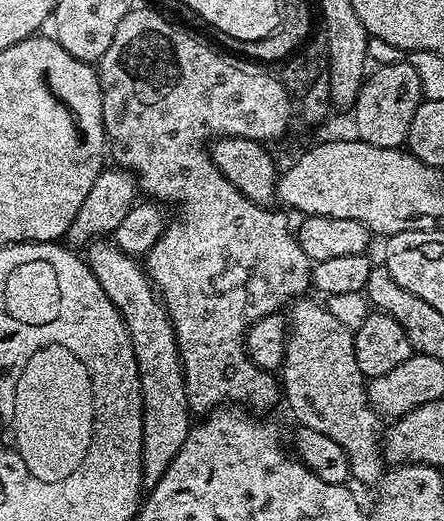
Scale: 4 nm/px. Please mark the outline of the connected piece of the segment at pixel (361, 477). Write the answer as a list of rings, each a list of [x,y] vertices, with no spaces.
[[[300,298],[291,305],[292,317],[287,317],[288,341],[284,364],[278,370],[282,381],[282,396],[288,399],[288,408],[296,415],[296,424],[301,428],[318,430],[318,434],[326,434],[342,446],[348,459],[348,471],[353,481],[360,484],[379,485],[380,477],[386,471],[386,461],[382,455],[382,424],[381,417],[372,408],[368,400],[368,385],[362,370],[358,370],[358,358],[354,358],[353,329],[342,326],[334,314],[323,304],[315,304],[309,298]]]

